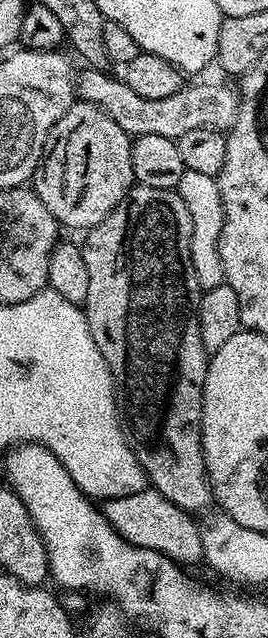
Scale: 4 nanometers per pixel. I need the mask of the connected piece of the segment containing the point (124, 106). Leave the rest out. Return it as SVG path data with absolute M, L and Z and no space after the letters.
M85 67L76 77L76 94L83 103L98 106L126 134L133 138L142 134L162 134L162 138L177 141L182 134L199 128L227 130L232 127L238 114L240 94L235 87L228 84L192 84L185 83L167 98L142 98L134 94L130 86L119 75L111 76L111 71L103 68Z

